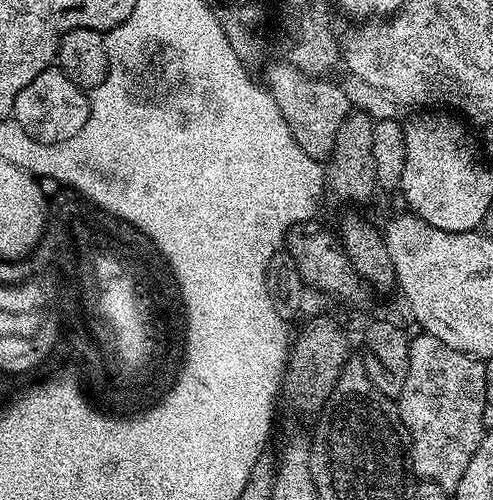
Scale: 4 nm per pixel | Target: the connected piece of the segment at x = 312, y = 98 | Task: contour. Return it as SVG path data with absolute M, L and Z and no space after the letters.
M276 59L276 62L265 71L264 77L266 88L271 93L274 103L278 103L290 127L290 135L294 135L298 147L302 147L302 151L306 151L306 155L310 155L314 160L327 162L334 151L338 129L342 127L350 111L347 91L342 86L328 81L332 79L327 76L303 73L298 67L283 59Z

